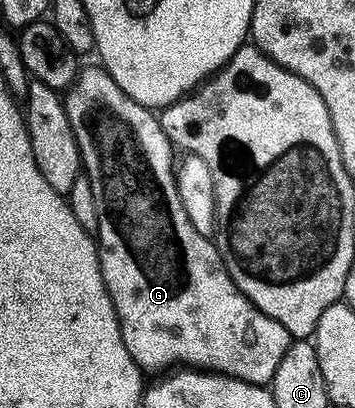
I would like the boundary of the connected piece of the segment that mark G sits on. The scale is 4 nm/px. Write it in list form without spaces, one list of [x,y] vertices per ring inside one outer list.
[[[99,68],[96,69],[96,74],[87,74],[84,73],[82,75],[83,78],[83,94],[88,98],[89,101],[95,105],[95,116],[99,120],[99,123],[95,126],[95,138],[99,141],[99,150],[103,153],[103,178],[101,177],[101,197],[102,197],[102,213],[105,215],[105,220],[100,221],[99,229],[97,234],[97,249],[99,251],[99,264],[100,264],[100,272],[103,273],[103,280],[105,284],[105,288],[107,289],[107,294],[111,297],[111,302],[115,306],[115,316],[119,319],[120,327],[123,331],[123,343],[125,344],[125,348],[129,352],[129,356],[131,359],[135,361],[136,367],[140,371],[148,372],[147,370],[163,370],[159,372],[167,372],[172,368],[178,367],[180,364],[186,364],[188,367],[197,369],[197,370],[206,370],[208,372],[214,372],[217,374],[226,374],[229,378],[239,378],[243,382],[251,382],[255,386],[267,386],[273,380],[273,376],[277,372],[277,364],[281,364],[281,356],[285,356],[285,352],[287,351],[288,346],[291,345],[293,339],[291,337],[291,333],[285,329],[281,324],[277,324],[276,322],[272,322],[271,319],[267,318],[260,312],[256,306],[254,306],[245,295],[239,291],[235,287],[235,282],[231,279],[230,274],[227,272],[226,266],[223,264],[223,255],[221,253],[220,247],[218,245],[215,246],[210,242],[209,239],[206,238],[203,234],[198,234],[196,223],[192,222],[190,216],[187,215],[187,209],[183,206],[183,200],[179,195],[179,187],[176,185],[175,176],[176,171],[173,169],[173,162],[171,166],[171,150],[173,151],[172,142],[167,139],[165,136],[165,132],[161,128],[161,124],[159,123],[158,117],[154,113],[150,114],[148,107],[144,105],[140,99],[132,96],[128,91],[123,90],[119,87],[117,83],[111,79],[110,74],[107,73],[106,70]]]

